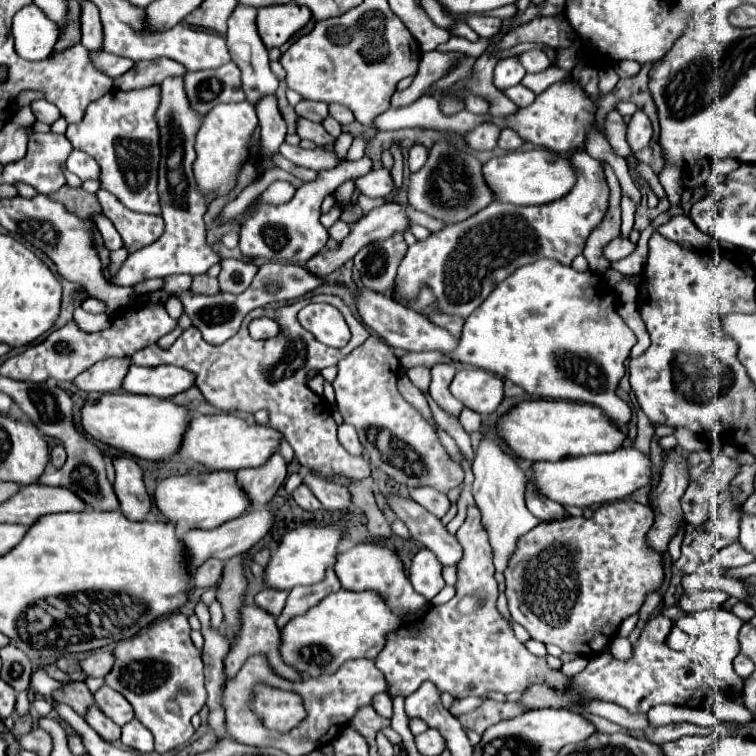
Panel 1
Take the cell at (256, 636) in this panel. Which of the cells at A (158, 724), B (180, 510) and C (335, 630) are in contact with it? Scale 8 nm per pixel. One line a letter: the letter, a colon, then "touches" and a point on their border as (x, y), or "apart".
A: apart
B: apart
C: touches (282, 658)

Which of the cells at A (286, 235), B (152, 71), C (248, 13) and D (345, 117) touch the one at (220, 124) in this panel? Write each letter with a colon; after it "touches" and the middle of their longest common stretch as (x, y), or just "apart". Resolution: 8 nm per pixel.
A: apart
B: apart
C: touches (250, 102)
D: apart

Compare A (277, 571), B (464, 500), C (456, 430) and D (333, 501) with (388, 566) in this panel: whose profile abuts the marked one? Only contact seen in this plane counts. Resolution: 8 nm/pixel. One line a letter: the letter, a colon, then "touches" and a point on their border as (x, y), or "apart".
A: touches (335, 559)
B: apart
C: apart
D: apart

